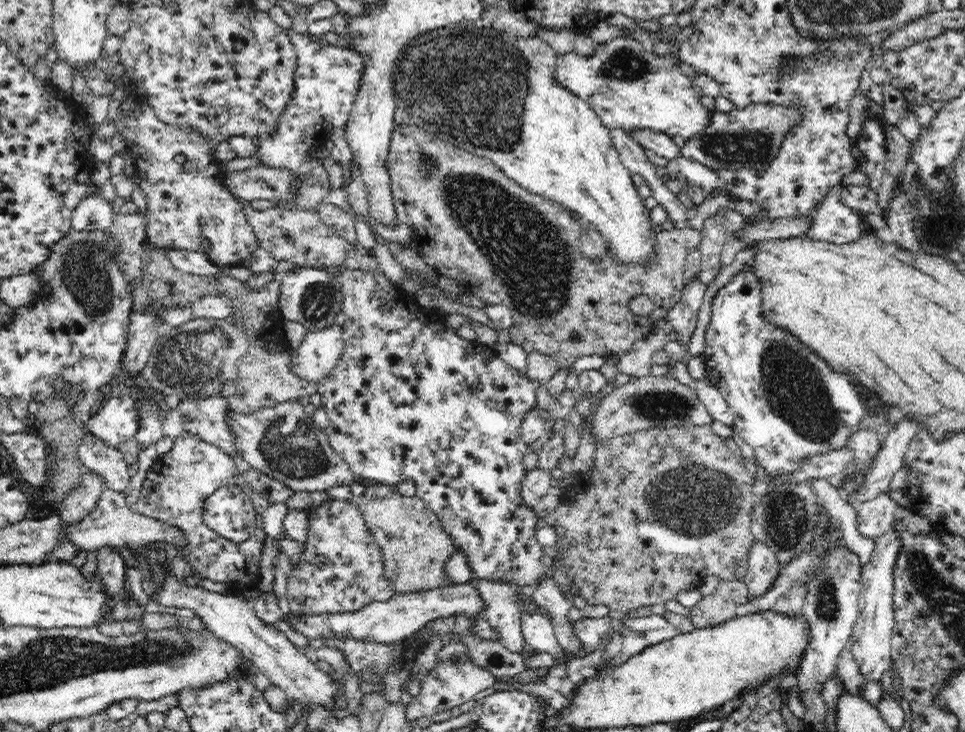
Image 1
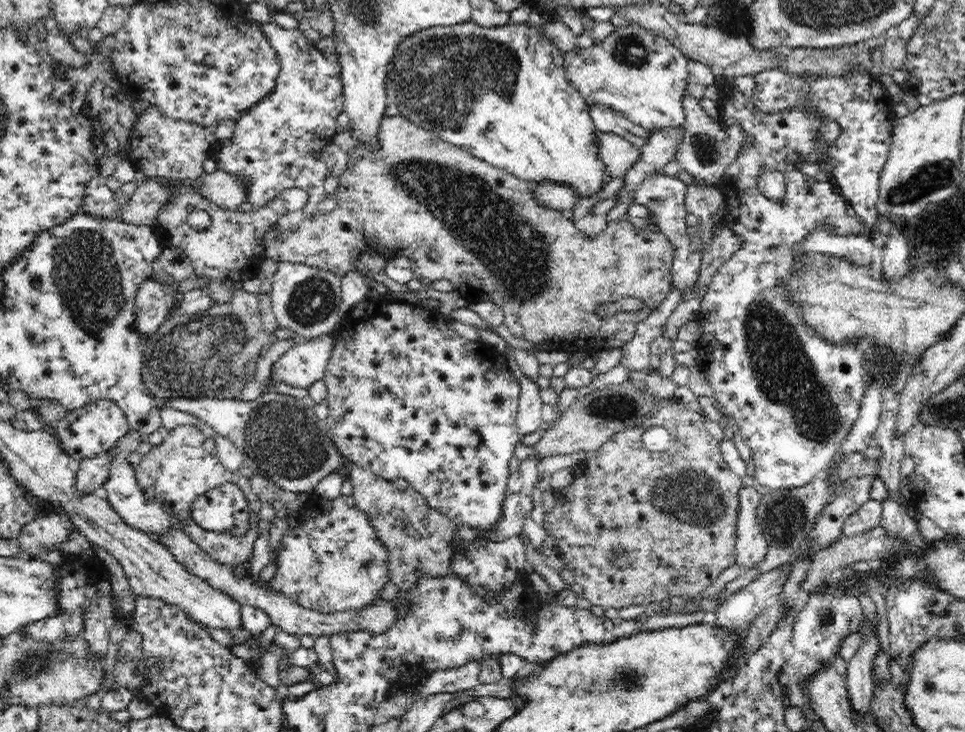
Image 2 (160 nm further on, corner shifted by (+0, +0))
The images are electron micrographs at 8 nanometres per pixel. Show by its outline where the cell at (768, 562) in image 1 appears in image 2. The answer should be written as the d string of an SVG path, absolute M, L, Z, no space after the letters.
M754 487L741 490L741 513L738 519L737 564L746 571L753 571L768 558L769 544L756 523L754 514L760 493Z

